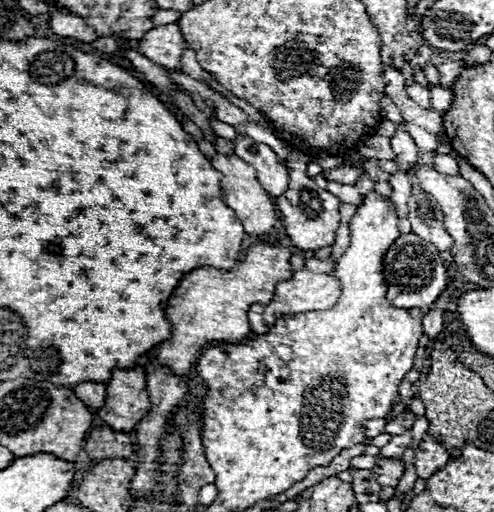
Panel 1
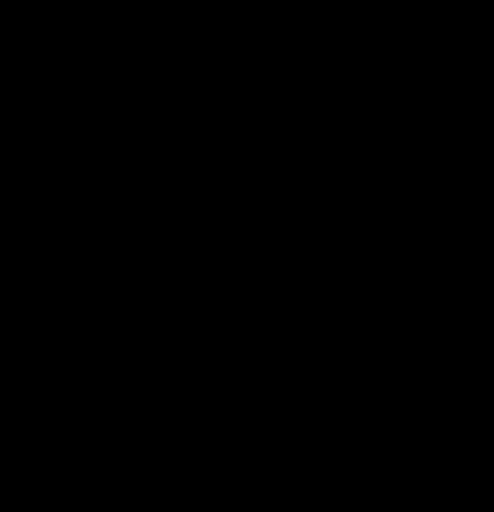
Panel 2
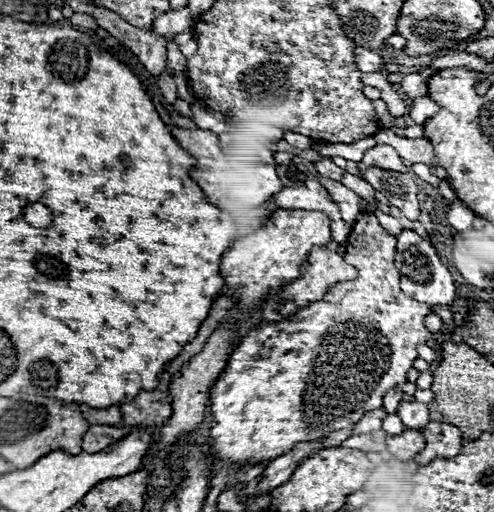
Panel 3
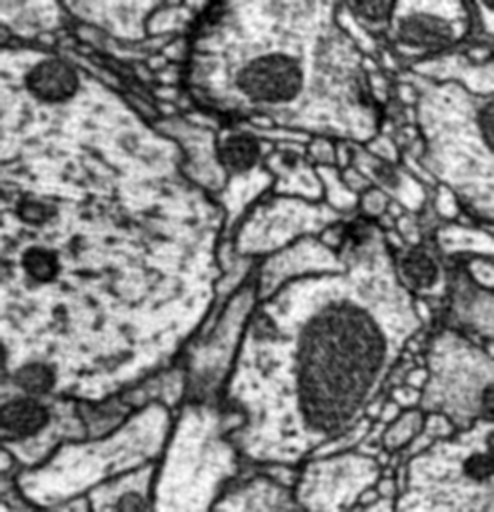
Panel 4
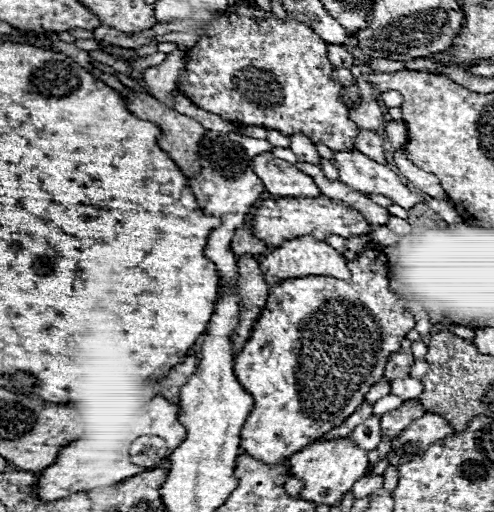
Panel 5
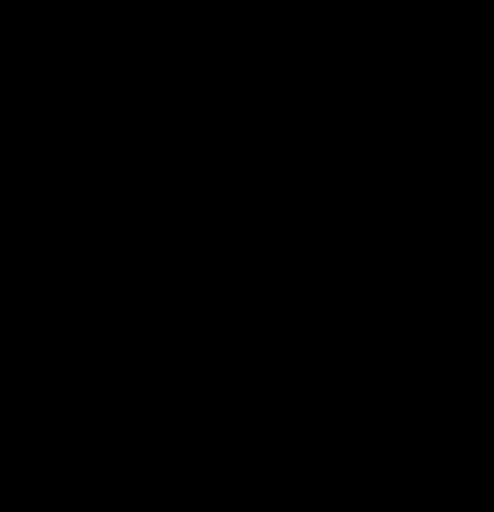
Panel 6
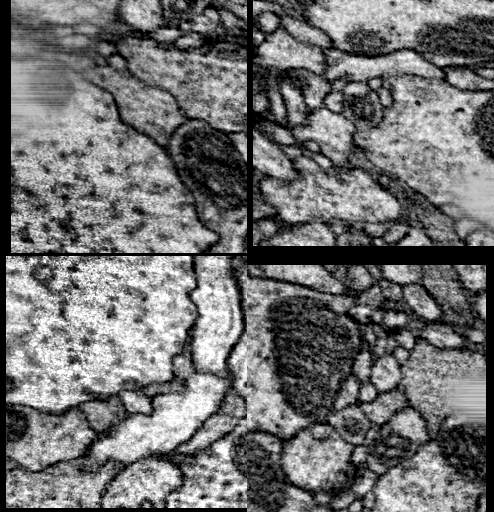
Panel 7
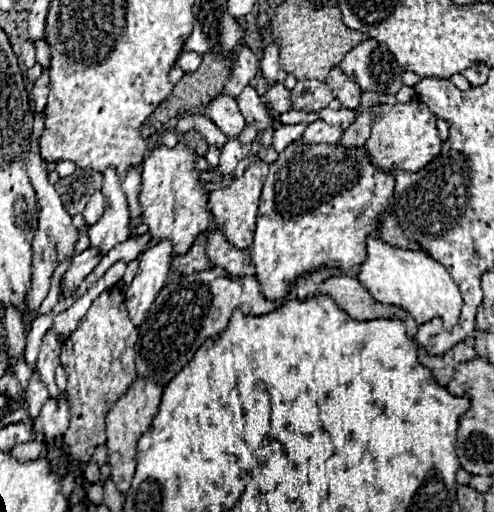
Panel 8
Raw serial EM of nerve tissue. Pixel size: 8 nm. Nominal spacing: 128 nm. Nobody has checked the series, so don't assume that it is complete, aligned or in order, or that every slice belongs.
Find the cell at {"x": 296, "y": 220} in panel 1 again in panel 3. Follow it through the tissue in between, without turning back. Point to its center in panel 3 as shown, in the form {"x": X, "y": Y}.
{"x": 307, "y": 194}

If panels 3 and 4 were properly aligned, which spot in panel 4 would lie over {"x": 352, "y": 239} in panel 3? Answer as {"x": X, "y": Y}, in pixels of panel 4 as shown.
{"x": 345, "y": 235}

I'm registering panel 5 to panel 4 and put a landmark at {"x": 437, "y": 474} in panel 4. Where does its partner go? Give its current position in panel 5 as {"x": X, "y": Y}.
{"x": 435, "y": 479}

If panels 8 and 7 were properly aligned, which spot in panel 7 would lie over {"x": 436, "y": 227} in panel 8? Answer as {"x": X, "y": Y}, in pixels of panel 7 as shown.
{"x": 233, "y": 441}

